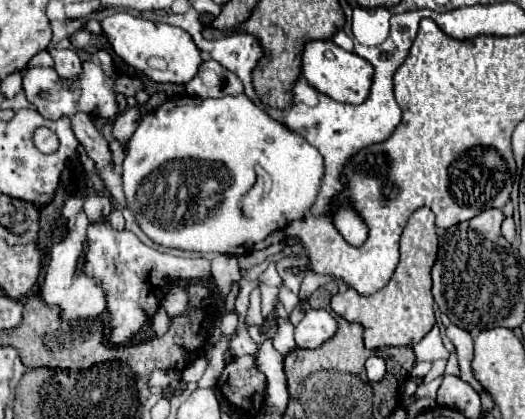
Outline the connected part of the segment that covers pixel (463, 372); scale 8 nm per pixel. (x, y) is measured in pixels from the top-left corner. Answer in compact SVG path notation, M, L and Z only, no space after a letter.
M450 325L446 329L446 335L456 347L456 355L458 355L458 361L460 361L460 379L470 383L476 391L482 391L482 385L474 379L472 369L470 369L470 363L472 363L472 357L474 357L474 343L472 343L470 333L456 327L456 325Z

